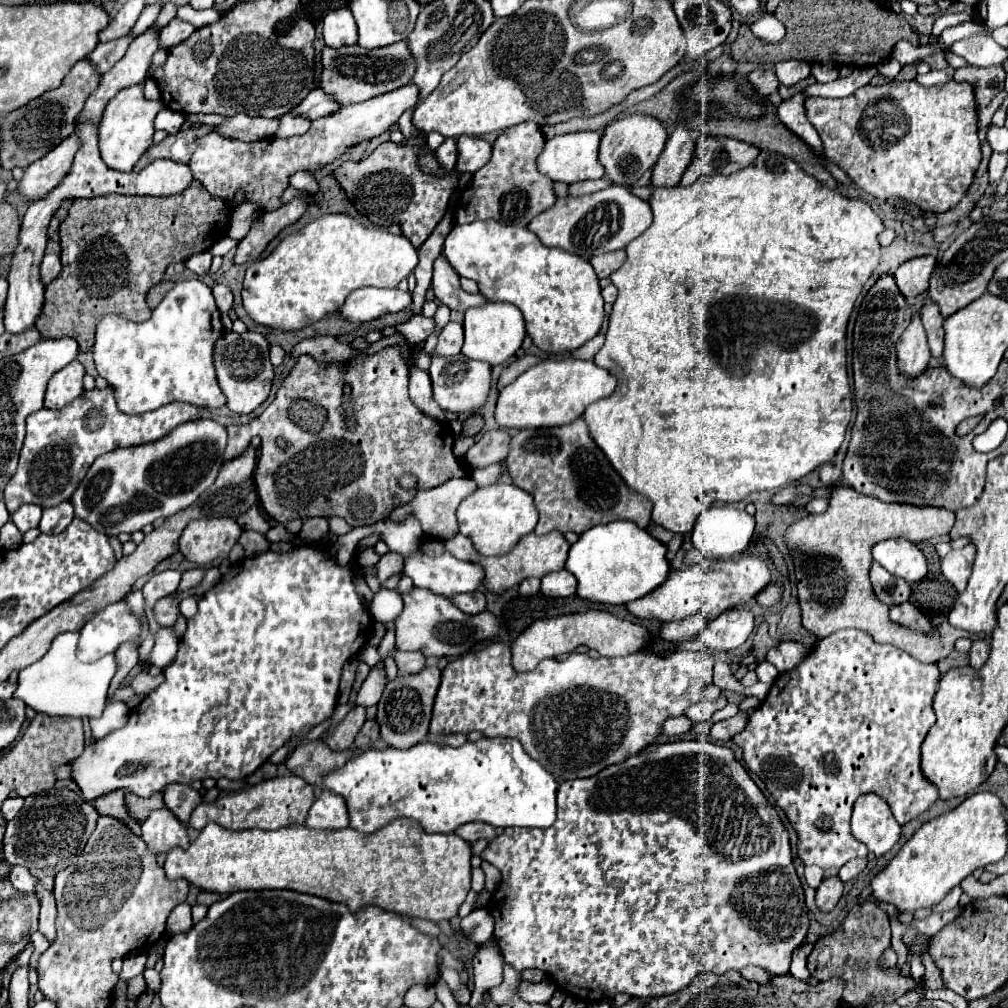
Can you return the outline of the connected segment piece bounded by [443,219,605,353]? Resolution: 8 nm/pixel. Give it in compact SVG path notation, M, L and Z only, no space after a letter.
M493 219L473 221L467 225L455 225L445 239L443 255L447 257L451 267L459 273L459 277L477 281L479 291L485 295L485 299L505 301L519 307L527 323L527 333L533 339L533 345L537 345L541 351L547 351L547 353L573 351L581 347L585 341L593 339L601 329L601 323L605 317L603 297L601 297L599 279L591 263L563 249L545 247L539 241L539 237L531 233L527 227L501 225Z

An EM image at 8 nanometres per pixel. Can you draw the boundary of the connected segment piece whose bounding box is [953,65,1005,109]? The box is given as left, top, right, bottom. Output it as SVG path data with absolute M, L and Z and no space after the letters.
M961 67L955 69L955 81L967 81L973 85L975 89L975 103L979 109L987 107L991 103L991 99L1003 91L1003 83L1005 83L1005 69L1003 67Z

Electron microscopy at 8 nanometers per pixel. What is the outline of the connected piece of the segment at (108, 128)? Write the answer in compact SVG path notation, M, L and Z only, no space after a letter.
M137 83L133 87L121 89L105 107L101 127L99 127L99 149L103 161L113 167L115 171L131 171L133 165L139 161L139 157L153 145L153 121L155 115L163 109L159 101L147 101L143 97L143 83Z

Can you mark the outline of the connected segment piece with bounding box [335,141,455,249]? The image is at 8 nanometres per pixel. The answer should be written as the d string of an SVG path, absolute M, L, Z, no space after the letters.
M391 141L381 143L367 159L357 163L343 163L335 171L335 177L363 215L367 215L375 225L383 227L397 223L403 235L413 243L413 247L419 249L443 219L449 197L455 189L455 181L453 177L435 177L421 173L415 151L417 145L409 141L405 145L395 145Z

